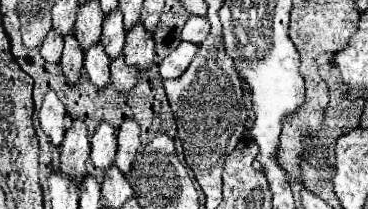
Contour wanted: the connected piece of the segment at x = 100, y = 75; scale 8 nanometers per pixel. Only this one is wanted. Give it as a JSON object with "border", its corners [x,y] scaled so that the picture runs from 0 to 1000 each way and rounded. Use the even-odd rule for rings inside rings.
{"border":[[[274,206],[253,215],[231,254],[231,349],[236,349],[242,388],[253,407],[264,407],[264,426],[285,426],[285,407],[296,397],[296,330],[291,330],[296,301],[302,301],[302,282],[285,263]]]}

